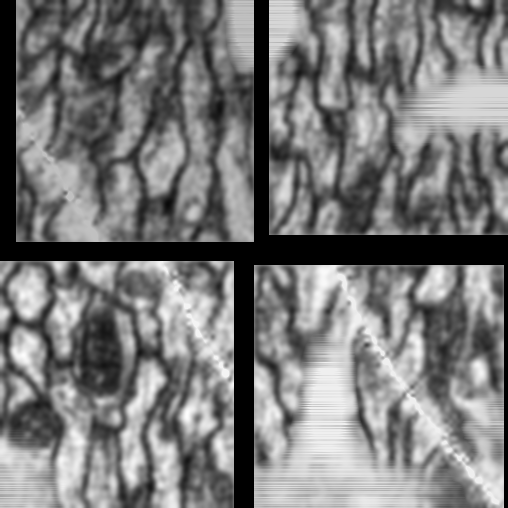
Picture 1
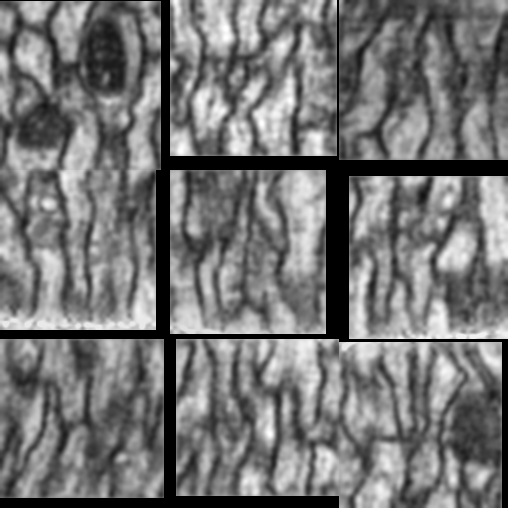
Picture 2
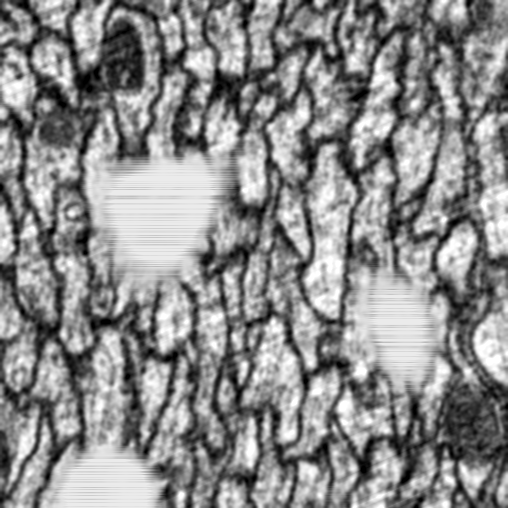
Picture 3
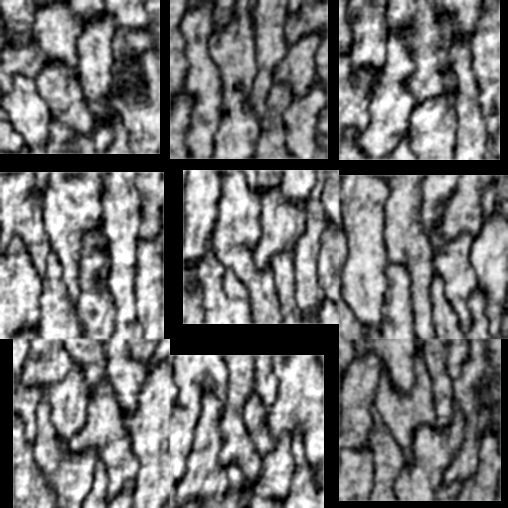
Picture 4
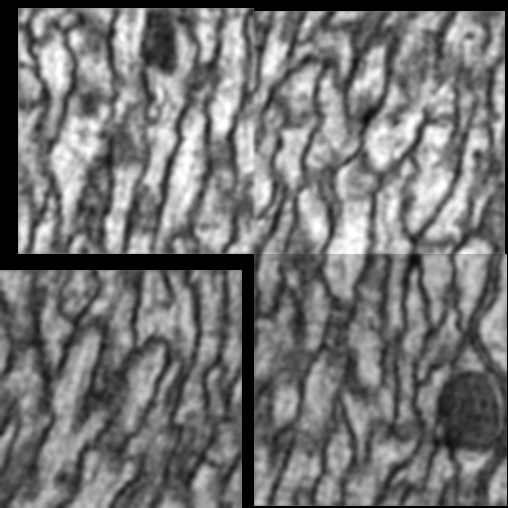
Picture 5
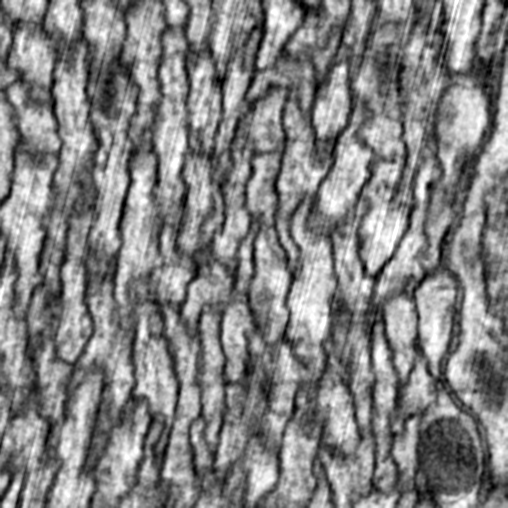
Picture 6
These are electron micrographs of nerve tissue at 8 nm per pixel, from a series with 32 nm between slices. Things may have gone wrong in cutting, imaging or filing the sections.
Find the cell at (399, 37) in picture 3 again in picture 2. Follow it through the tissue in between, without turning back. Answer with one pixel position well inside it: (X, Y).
(377, 74)

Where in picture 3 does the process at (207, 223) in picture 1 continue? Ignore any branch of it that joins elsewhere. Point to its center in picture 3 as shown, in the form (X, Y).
(454, 258)

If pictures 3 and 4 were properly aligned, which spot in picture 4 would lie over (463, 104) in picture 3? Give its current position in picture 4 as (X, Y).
(480, 79)

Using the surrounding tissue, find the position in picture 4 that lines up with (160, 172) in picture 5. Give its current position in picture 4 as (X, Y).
(155, 221)

